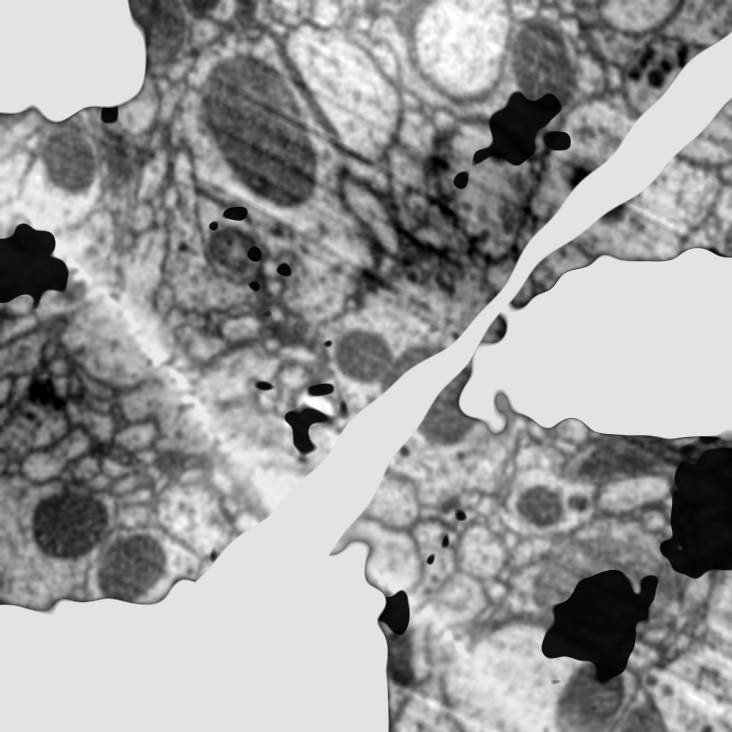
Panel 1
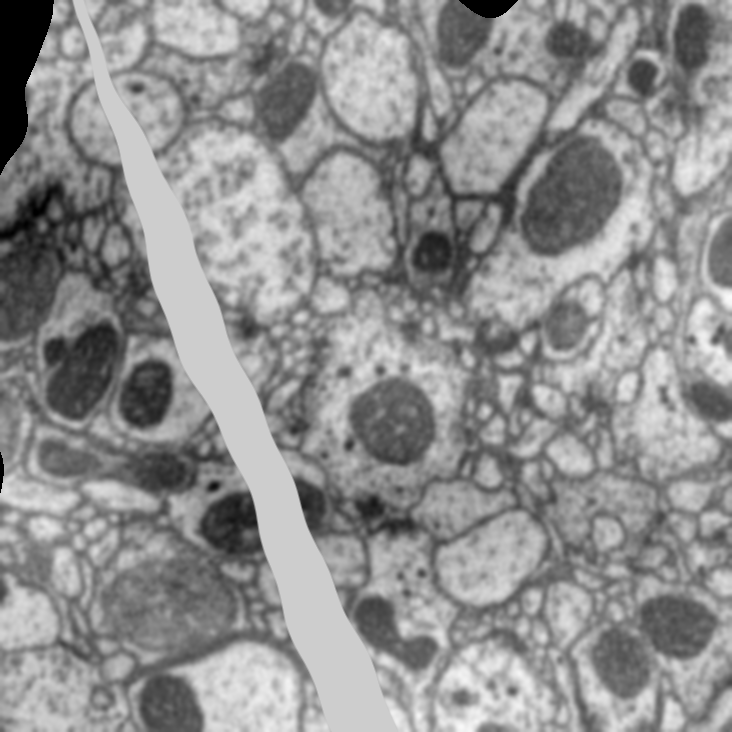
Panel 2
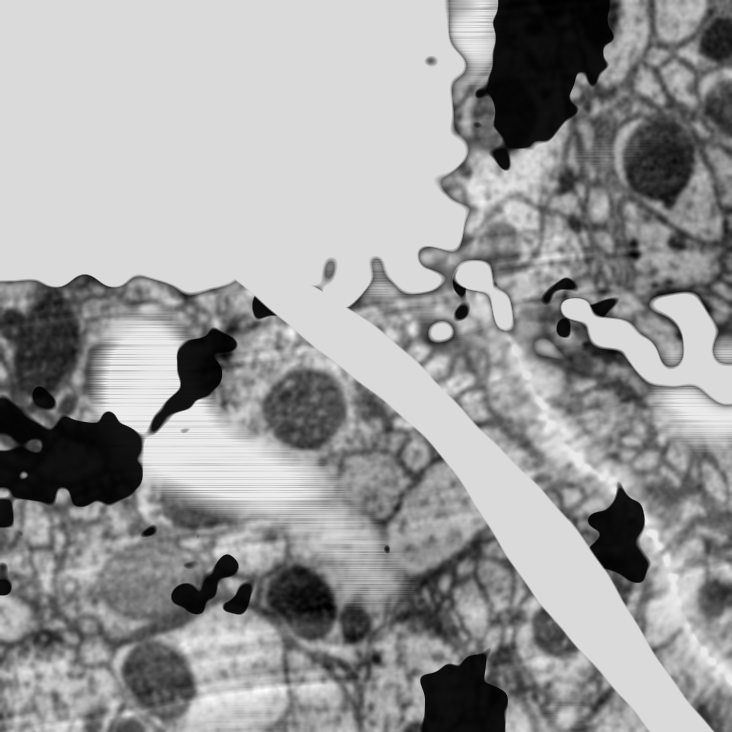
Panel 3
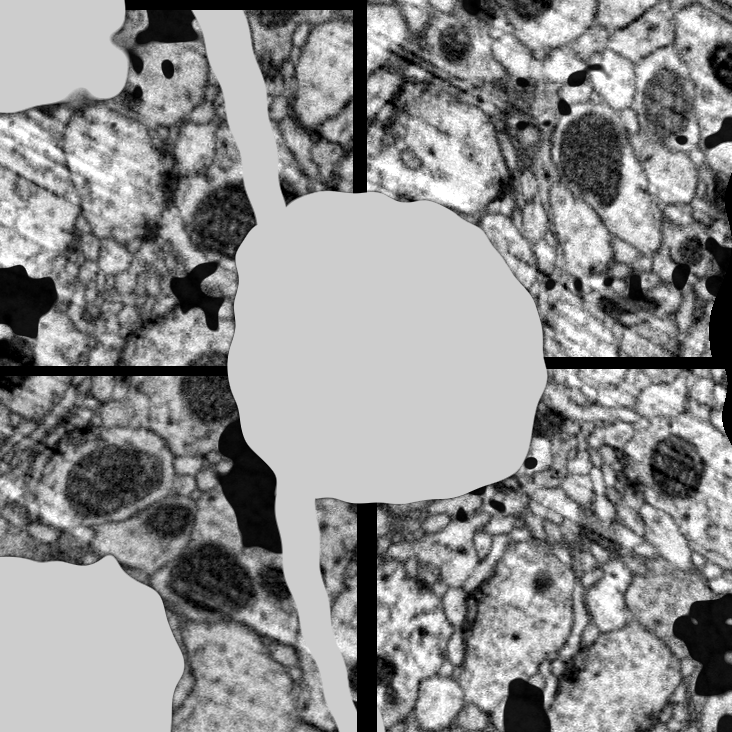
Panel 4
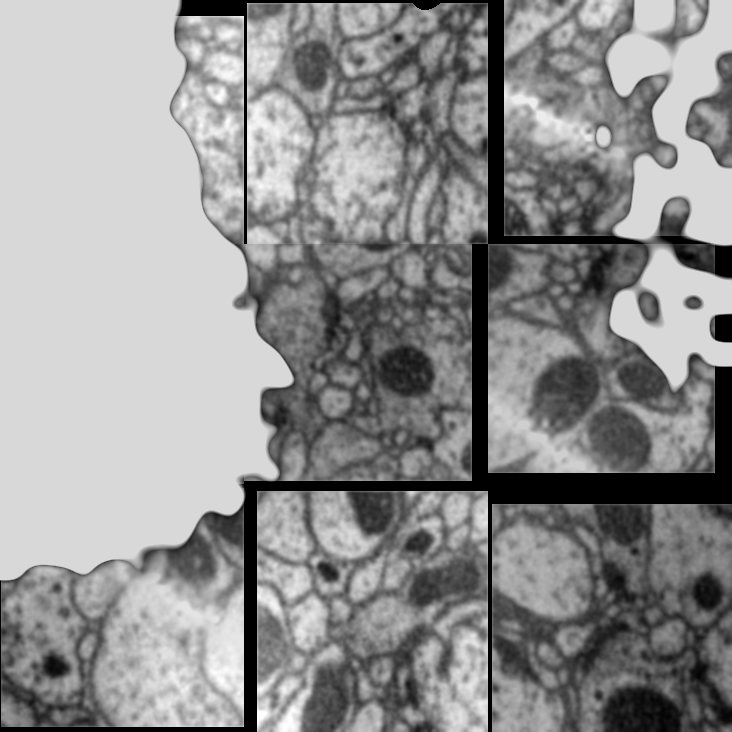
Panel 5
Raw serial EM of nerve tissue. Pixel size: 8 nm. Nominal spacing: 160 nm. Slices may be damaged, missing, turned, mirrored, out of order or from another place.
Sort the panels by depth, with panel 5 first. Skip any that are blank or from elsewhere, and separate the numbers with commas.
5, 4, 3, 2, 1

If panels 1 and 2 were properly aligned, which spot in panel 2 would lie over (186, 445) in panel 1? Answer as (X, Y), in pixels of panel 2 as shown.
(574, 540)

